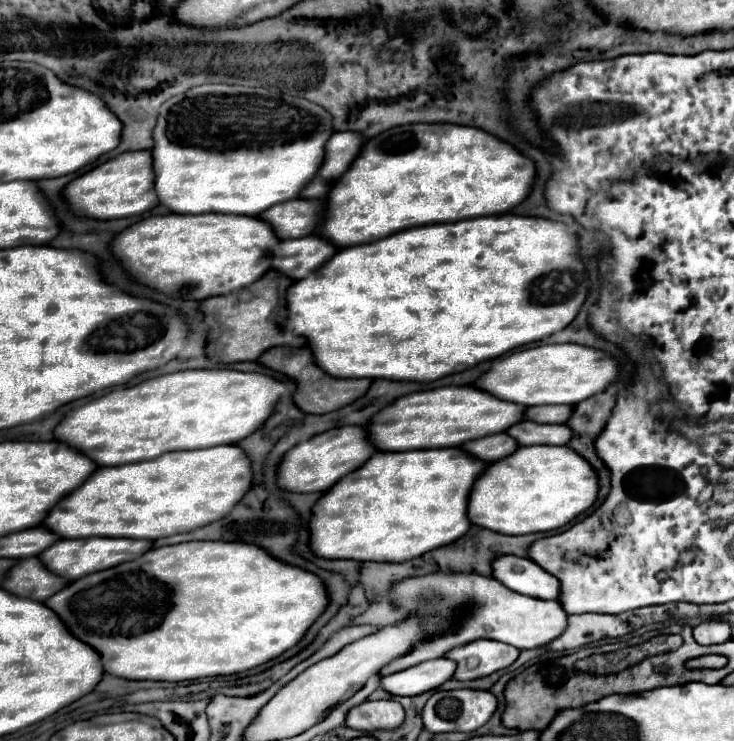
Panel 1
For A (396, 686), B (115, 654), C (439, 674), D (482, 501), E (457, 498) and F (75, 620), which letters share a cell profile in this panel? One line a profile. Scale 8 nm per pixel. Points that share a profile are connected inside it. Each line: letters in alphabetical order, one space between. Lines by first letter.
A C
B F
D
E

